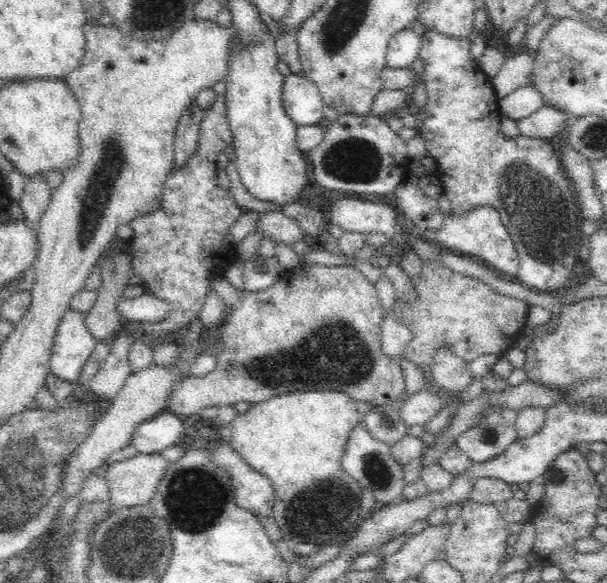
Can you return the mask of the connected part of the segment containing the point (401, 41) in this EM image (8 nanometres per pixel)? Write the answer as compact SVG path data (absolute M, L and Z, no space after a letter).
M411 28L394 35L386 50L387 66L393 69L410 69L411 64L418 59L422 47L422 35L415 33Z

